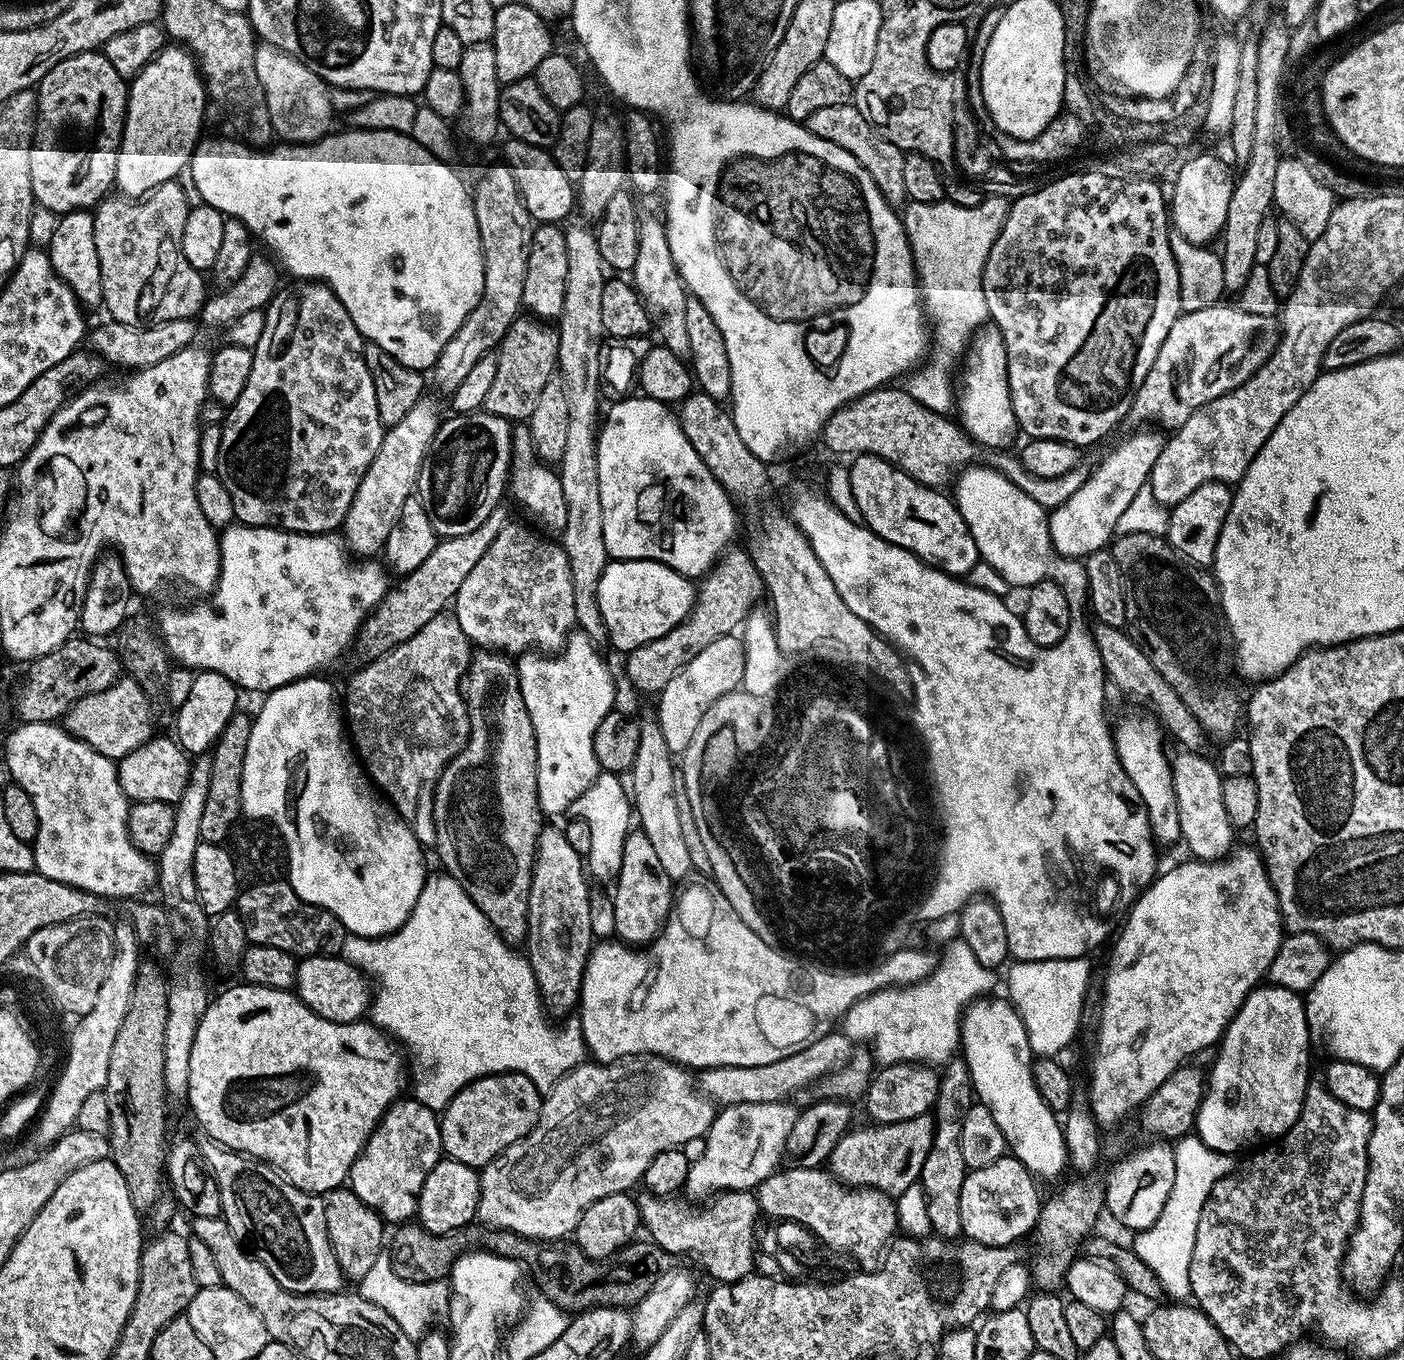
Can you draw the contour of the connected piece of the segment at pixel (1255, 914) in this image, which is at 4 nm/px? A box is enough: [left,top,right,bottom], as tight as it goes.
[1086,846,1286,1126]

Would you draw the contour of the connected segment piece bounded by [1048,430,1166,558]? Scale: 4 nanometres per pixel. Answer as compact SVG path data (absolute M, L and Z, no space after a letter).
M1136 430L1133 436L1128 436L1100 465L1089 471L1086 482L1078 486L1078 491L1062 506L1051 509L1048 516L1049 532L1052 540L1052 547L1060 553L1061 556L1069 558L1085 558L1092 552L1103 549L1117 535L1116 527L1118 518L1122 518L1122 513L1126 511L1126 506L1134 502L1134 498L1151 481L1154 462L1158 462L1158 454L1162 454L1165 433L1160 430Z

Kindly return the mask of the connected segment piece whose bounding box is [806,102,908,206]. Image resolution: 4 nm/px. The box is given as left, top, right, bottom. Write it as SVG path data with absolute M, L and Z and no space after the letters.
M849 102L842 106L826 106L826 110L818 110L810 114L806 122L810 134L822 138L826 142L834 142L834 146L842 146L846 154L850 154L870 174L870 178L878 186L878 190L884 195L884 201L893 206L900 206L908 200L906 194L906 182L904 180L904 151L894 146L862 114L857 110L855 103Z

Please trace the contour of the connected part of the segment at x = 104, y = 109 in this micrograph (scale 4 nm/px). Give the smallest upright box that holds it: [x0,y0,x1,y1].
[30,51,128,214]

